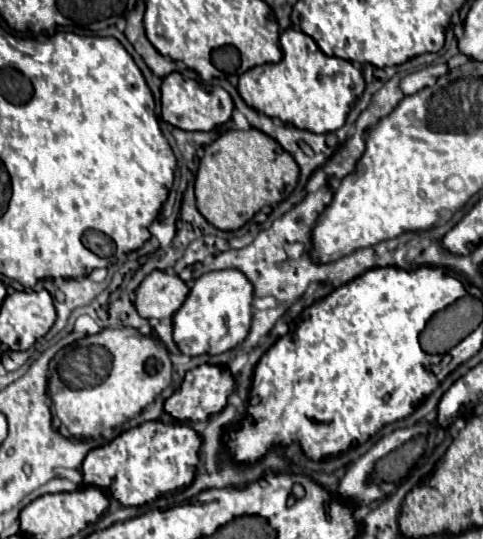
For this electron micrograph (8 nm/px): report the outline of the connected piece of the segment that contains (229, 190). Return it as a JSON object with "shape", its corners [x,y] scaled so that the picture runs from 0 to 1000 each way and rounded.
{"shape":[[[511,239],[511,243],[470,243],[458,250],[445,265],[437,265],[424,276],[424,291],[412,302],[408,332],[404,332],[404,365],[408,365],[408,388],[412,395],[449,425],[458,429],[487,429],[503,421],[545,380],[573,380],[586,373],[586,354],[602,347],[602,358],[619,332],[619,310],[611,295],[582,276],[582,269],[540,247],[536,239]]]}

